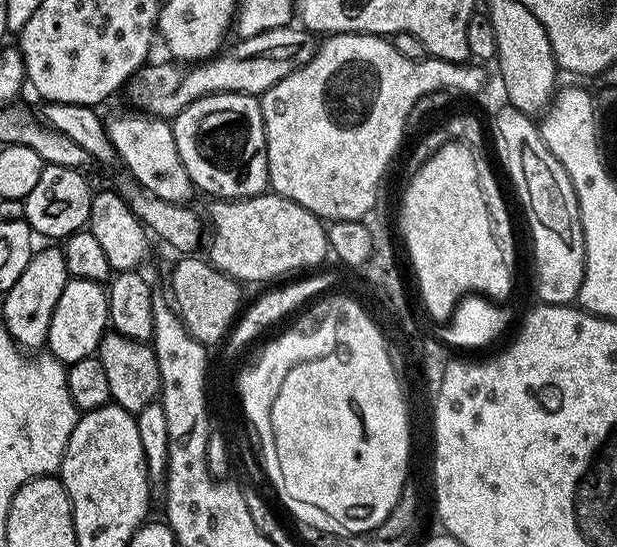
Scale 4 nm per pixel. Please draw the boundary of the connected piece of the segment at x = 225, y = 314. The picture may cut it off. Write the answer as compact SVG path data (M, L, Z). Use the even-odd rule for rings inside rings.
M181 256L173 266L169 286L173 289L172 305L181 316L181 322L206 348L213 348L216 342L224 343L243 310L241 304L242 283L219 272L201 256Z

